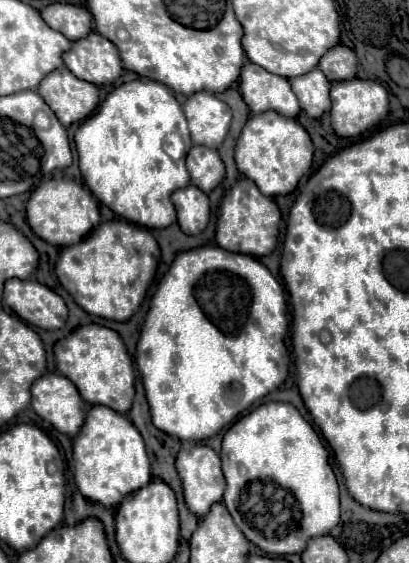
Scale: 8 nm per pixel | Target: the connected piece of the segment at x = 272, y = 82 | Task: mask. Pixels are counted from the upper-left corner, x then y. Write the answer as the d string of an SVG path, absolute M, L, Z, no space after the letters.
M247 61L241 69L239 91L253 115L263 111L277 111L283 117L297 117L301 111L289 81L263 71L263 67L255 67L251 61Z

